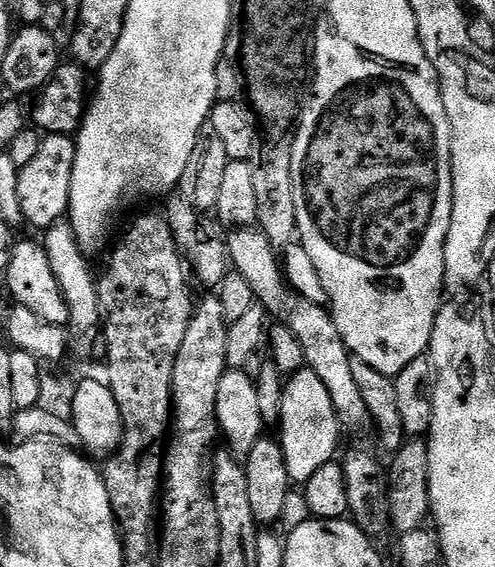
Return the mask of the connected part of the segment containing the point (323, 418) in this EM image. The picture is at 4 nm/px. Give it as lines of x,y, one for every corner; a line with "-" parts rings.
310,369
297,371
286,380
278,426
283,429
281,442
285,453
285,469
292,484
305,485
309,477
321,469
321,465
336,458
341,424
335,416
333,401
329,401
329,389
325,389
321,377
317,377
317,373

